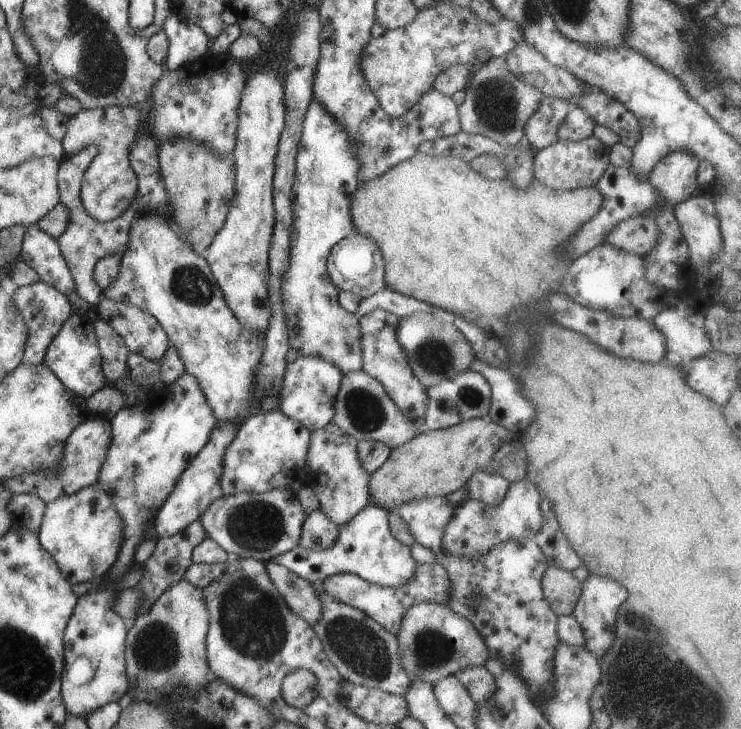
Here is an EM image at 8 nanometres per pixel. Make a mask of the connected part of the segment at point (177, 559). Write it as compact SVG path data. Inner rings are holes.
M201 519L191 522L184 530L169 537L159 536L153 554L144 562L145 572L143 578L136 586L143 592L143 606L139 609L138 615L147 611L153 602L174 583L183 579L186 569L193 563L191 556L197 544L200 544L207 537Z

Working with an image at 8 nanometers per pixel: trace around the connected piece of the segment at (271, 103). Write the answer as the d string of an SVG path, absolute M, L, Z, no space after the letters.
M272 71L247 78L239 102L237 143L232 152L235 191L223 227L206 249L205 259L227 305L244 329L265 338L271 319L269 250L276 222L273 203L275 158L285 127L284 81Z

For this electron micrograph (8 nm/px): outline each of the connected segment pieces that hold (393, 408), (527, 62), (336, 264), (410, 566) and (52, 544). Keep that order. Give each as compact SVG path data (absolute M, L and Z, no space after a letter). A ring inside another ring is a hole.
M362 369L343 375L343 379L335 397L336 414L332 422L357 441L380 441L391 449L395 449L420 434L420 427L411 421L405 412L398 408L382 383Z
M525 42L515 46L504 57L514 76L539 88L546 97L572 101L588 86L566 69L550 64L540 51Z
M352 232L330 249L327 261L328 276L340 291L350 291L365 299L386 286L385 260L381 248L369 236Z
M372 502L366 505L350 522L339 527L339 535L336 542L331 546L319 551L300 547L296 545L285 553L276 555L272 560L279 565L285 566L294 574L301 575L303 579L320 582L335 574L353 574L366 582L374 583L376 586L399 587L410 582L415 575L417 562L411 555L411 547L402 544L393 534L389 527L390 510Z
M94 484L73 495L58 497L45 506L37 537L71 585L101 578L118 558L124 538L123 520L113 504L111 496L99 484Z

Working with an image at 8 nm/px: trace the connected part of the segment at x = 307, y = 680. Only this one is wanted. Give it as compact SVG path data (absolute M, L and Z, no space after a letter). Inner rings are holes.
M296 669L283 678L281 687L284 700L290 706L301 709L318 696L320 684L318 677L310 670Z

